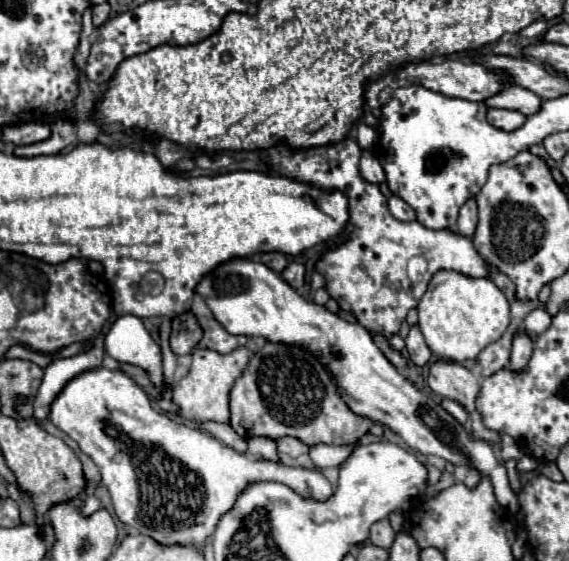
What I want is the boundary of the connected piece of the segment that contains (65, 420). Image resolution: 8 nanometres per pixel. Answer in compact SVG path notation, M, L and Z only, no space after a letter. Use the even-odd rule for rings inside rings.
M95 367L73 377L63 391L53 399L49 407L49 421L59 427L65 435L69 435L79 449L89 455L103 475L103 483L107 485L117 517L139 529L139 533L155 537L159 543L173 545L205 545L219 517L231 509L239 493L251 481L277 481L291 487L295 493L313 499L327 501L333 493L325 475L317 469L303 467L287 467L283 463L263 461L263 459L247 459L245 455L235 453L229 447L223 447L217 439L211 439L203 431L189 429L183 423L177 423L165 413L159 413L151 403L145 391L131 381L121 371L109 371L105 367Z

